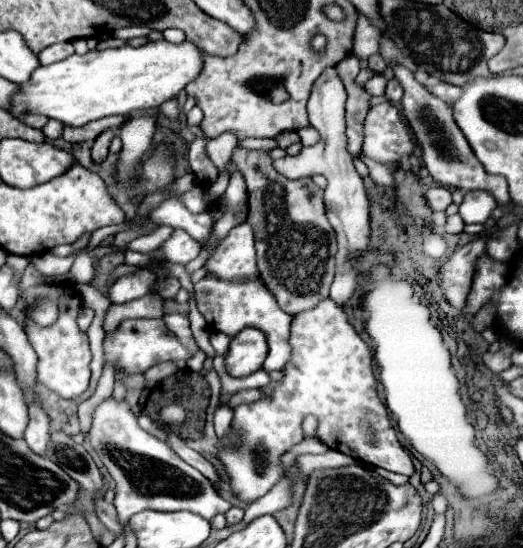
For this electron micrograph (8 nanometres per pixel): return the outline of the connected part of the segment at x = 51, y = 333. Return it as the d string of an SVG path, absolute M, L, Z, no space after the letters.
M74 292L74 296L70 296L74 300L70 300L70 304L60 304L58 306L58 320L52 326L38 326L34 324L30 318L26 318L26 336L32 344L32 348L38 354L38 364L36 364L36 372L38 372L38 382L44 382L44 386L48 386L50 390L56 390L56 394L60 394L62 398L76 398L80 396L90 382L90 348L88 348L88 336L80 332L76 318L80 312L80 296Z

